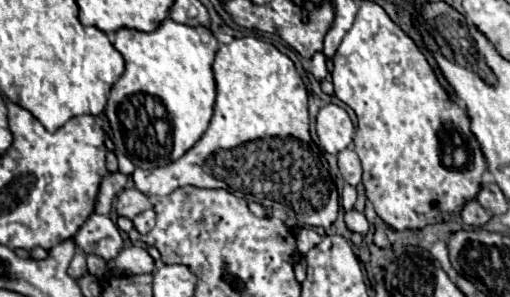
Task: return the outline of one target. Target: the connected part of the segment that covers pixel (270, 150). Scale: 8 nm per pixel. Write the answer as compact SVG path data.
M240 37L234 39L230 45L222 45L218 49L214 59L214 77L218 85L218 95L214 115L206 133L178 161L150 171L136 169L132 175L134 185L142 193L154 197L164 197L178 187L194 185L208 189L226 189L236 197L262 205L272 199L274 203L292 211L292 215L300 223L328 229L338 217L338 189L330 177L328 163L326 167L322 165L322 155L310 137L308 93L294 63L272 43L260 41L256 37Z

